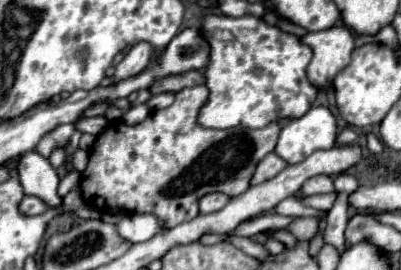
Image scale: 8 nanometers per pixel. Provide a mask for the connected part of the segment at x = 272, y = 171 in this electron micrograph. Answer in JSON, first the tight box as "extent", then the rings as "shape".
{"extent":[252,151,288,185],"shape":[[[272,151],[272,153],[268,153],[268,155],[258,163],[256,173],[254,173],[254,177],[252,177],[252,185],[264,183],[264,181],[268,181],[268,179],[276,177],[282,169],[286,169],[286,165],[288,165],[288,163],[286,163],[284,159],[280,159],[274,151]]]}

